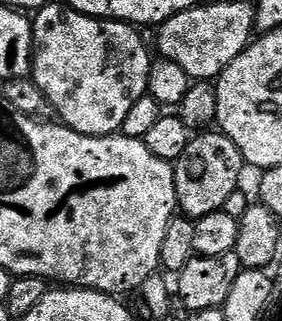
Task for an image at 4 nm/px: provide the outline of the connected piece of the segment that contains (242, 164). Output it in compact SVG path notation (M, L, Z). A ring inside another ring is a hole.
M200 133L191 138L182 151L182 155L174 162L176 174L176 203L179 212L189 219L199 219L219 213L224 208L226 199L241 188L240 176L246 170L246 162L242 151L225 133Z

